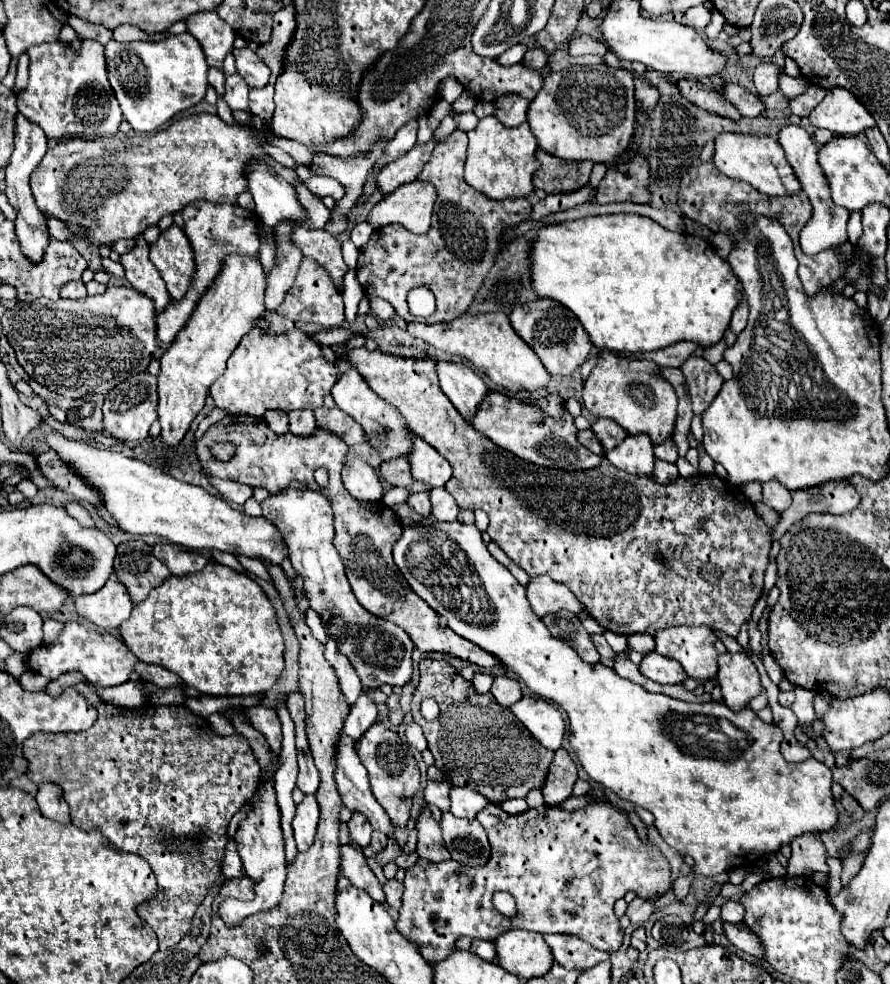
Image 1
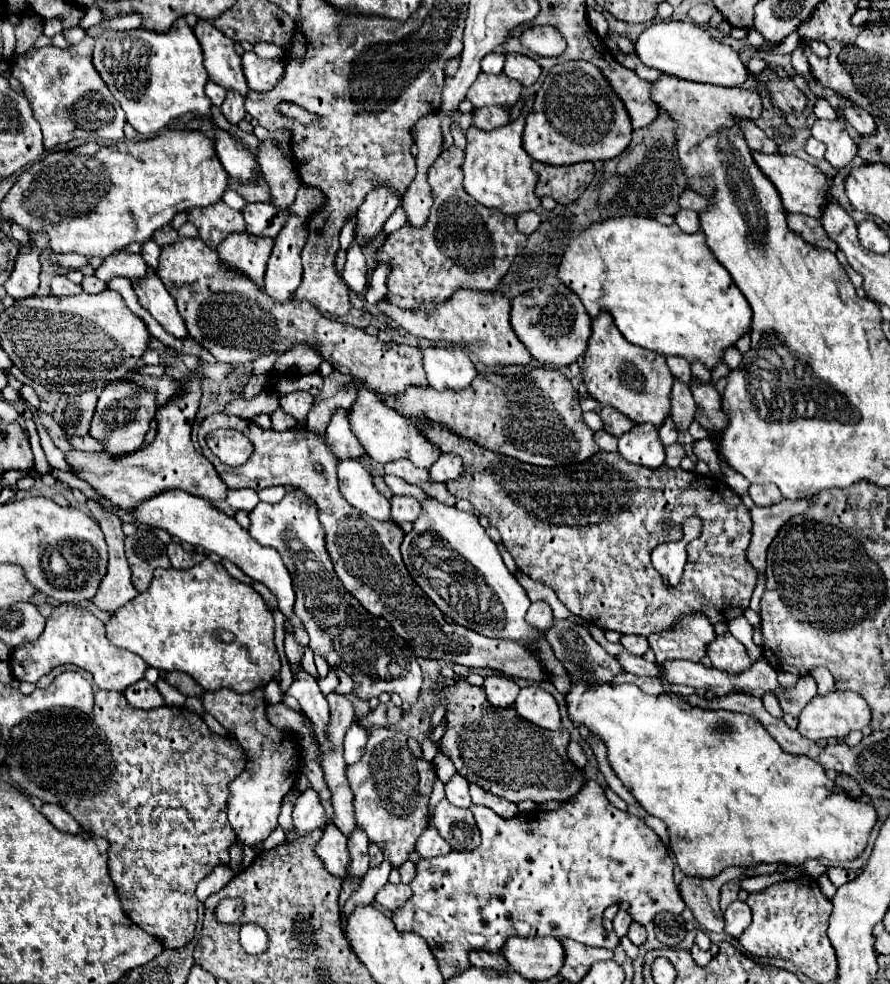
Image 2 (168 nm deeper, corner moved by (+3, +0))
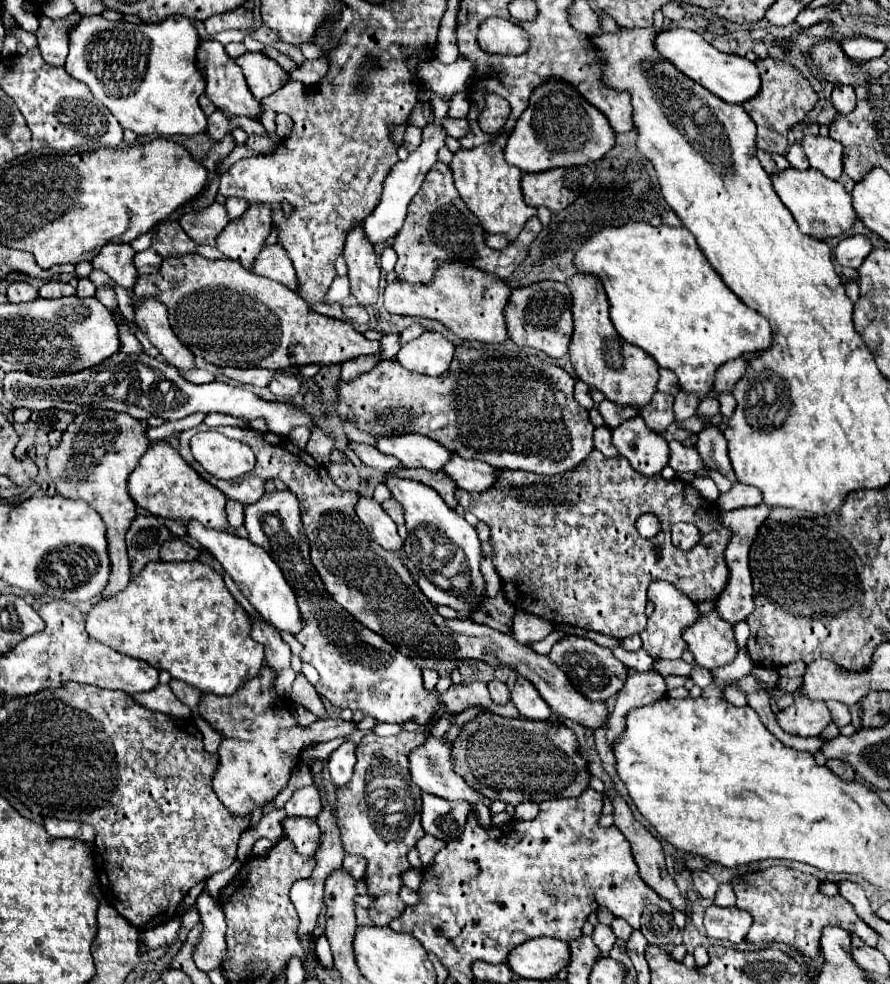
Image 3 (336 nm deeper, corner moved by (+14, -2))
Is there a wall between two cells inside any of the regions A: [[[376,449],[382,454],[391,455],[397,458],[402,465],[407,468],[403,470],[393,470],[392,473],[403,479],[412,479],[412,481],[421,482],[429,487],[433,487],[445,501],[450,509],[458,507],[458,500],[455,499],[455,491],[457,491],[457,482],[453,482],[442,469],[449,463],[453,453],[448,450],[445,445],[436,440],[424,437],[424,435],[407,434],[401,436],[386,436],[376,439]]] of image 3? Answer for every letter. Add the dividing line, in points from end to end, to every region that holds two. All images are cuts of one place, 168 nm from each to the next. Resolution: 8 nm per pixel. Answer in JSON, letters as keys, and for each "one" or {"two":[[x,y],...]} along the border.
{"A":{"two":[[407,468],[421,467],[432,472],[441,472]]}}

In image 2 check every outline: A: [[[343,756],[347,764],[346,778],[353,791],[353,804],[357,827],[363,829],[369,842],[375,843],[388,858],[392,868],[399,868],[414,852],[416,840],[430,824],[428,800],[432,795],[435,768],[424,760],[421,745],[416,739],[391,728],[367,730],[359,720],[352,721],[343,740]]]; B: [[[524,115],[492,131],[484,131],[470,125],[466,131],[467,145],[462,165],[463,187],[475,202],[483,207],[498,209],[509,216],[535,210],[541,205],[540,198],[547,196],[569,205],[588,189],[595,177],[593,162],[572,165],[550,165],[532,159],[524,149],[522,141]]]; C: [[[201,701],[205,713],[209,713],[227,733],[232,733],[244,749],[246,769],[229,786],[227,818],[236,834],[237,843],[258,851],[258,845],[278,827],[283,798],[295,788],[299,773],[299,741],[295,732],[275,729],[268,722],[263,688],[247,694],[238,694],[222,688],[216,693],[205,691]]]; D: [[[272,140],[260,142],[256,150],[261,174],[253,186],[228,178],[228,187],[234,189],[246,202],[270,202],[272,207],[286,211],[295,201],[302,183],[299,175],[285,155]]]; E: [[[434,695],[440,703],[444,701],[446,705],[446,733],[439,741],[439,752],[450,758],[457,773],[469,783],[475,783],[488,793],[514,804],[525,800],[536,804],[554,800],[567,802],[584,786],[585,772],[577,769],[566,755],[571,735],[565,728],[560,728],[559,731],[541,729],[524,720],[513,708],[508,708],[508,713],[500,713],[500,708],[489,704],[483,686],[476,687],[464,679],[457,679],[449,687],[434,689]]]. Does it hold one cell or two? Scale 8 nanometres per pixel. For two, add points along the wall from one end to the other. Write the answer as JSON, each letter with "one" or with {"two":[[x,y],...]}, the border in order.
{"A":{"two":[[369,730],[362,755],[354,763],[347,765]]},"B":{"two":[[533,160],[532,169],[537,176],[534,193],[539,198]]},"C":"one","D":{"two":[[262,173],[262,177],[267,184],[270,201]]},"E":"one"}

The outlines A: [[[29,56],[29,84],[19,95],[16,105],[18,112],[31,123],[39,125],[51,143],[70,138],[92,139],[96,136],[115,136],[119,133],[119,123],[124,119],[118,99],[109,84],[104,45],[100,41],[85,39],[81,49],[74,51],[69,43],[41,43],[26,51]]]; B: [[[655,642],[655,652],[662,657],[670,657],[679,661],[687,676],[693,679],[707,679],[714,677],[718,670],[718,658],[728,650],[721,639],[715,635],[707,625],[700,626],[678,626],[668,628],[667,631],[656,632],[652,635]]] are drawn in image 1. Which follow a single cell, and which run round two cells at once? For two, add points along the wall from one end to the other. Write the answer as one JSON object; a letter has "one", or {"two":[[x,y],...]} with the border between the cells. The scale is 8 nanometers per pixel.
{"A":"one","B":"one"}

